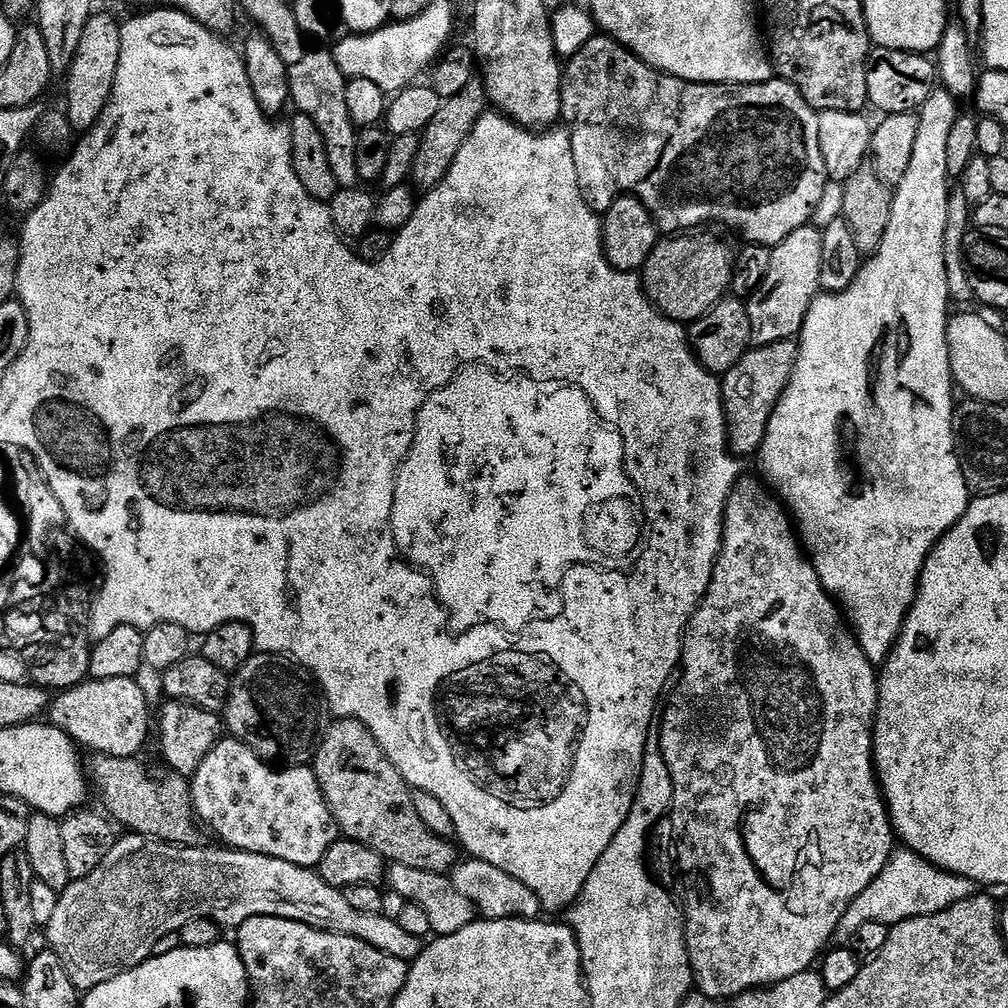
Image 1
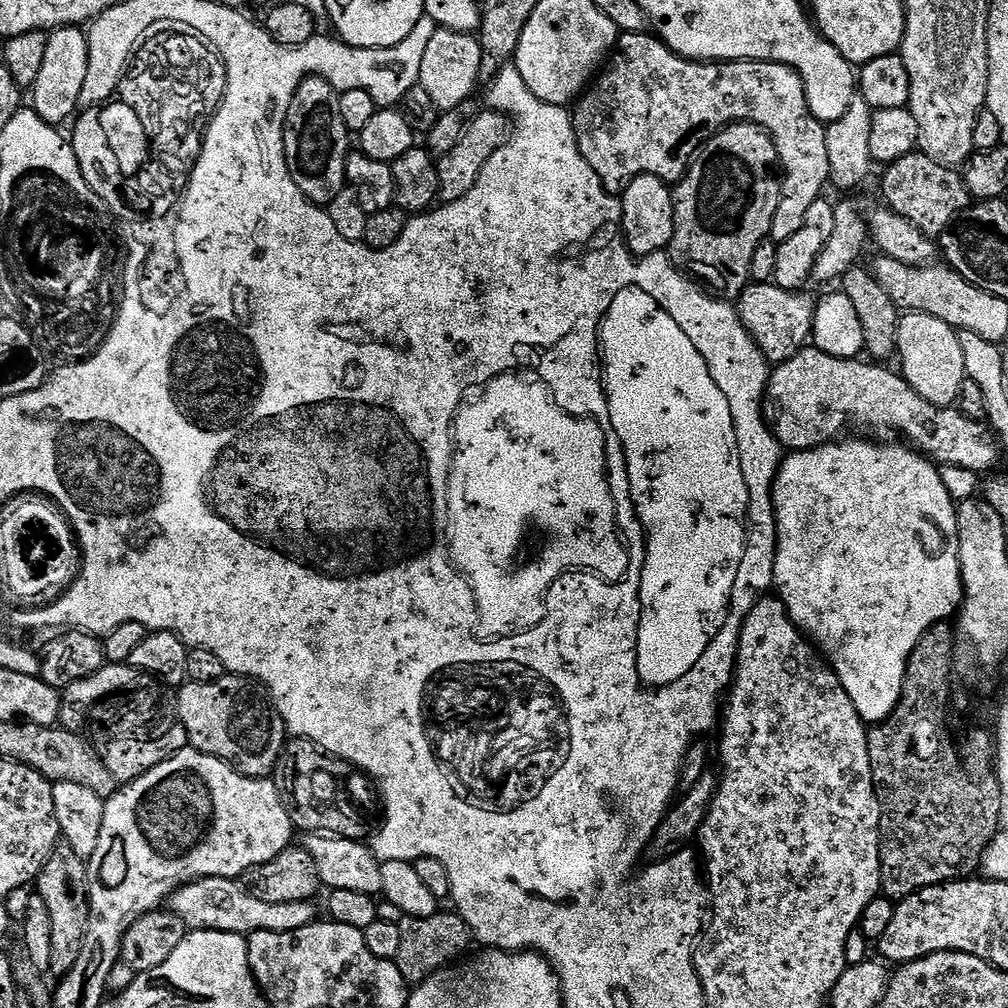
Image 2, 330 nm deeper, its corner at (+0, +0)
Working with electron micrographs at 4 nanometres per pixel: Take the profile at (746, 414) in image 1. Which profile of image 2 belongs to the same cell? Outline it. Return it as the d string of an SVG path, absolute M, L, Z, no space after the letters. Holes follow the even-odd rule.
M815 346L804 347L801 352L771 369L768 389L764 391L764 420L768 429L776 435L777 442L792 452L805 452L808 448L833 443L843 433L840 431L847 426L848 420L860 428L901 432L905 436L901 437L911 447L937 465L964 467L979 474L991 473L1002 451L996 433L987 423L981 422L975 416L967 416L959 407L939 408L926 402L906 383L899 371L891 372L883 363L869 362L864 358L832 357Z

